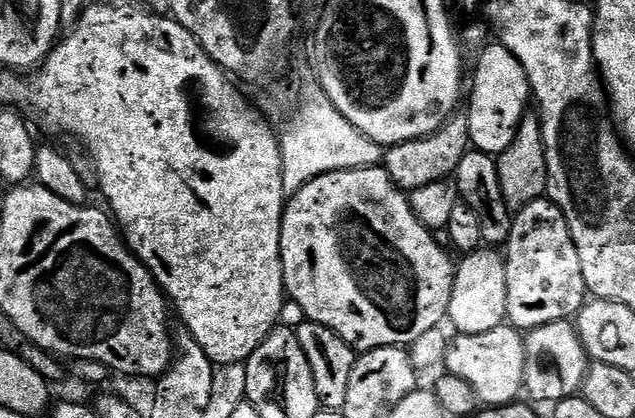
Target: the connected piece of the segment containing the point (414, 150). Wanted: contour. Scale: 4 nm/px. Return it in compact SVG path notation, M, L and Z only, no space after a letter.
M456 113L447 119L429 137L414 139L396 147L386 148L384 159L381 159L382 167L387 170L389 177L394 181L399 190L410 193L425 185L433 185L442 179L450 180L454 176L457 165L461 165L461 157L465 157L471 147L471 134L467 124L467 116Z

